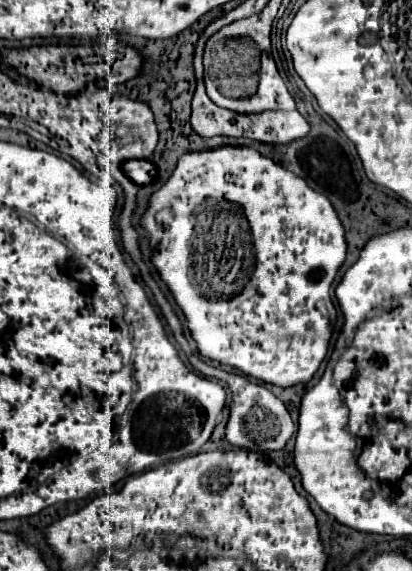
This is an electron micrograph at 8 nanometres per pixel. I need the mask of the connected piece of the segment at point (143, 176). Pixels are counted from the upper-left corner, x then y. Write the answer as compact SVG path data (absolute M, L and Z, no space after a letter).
M127 159L123 163L123 171L137 185L151 183L155 179L155 173L157 173L155 165L151 161L147 161L147 159Z

